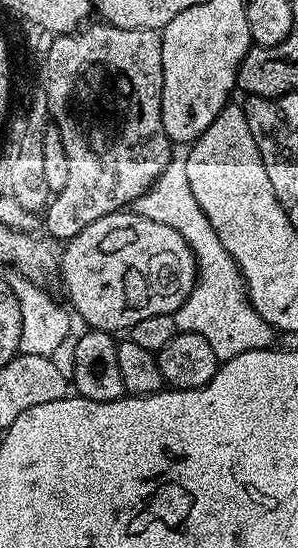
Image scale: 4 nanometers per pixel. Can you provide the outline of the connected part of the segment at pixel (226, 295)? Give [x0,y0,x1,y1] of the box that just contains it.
[132,144,275,362]

